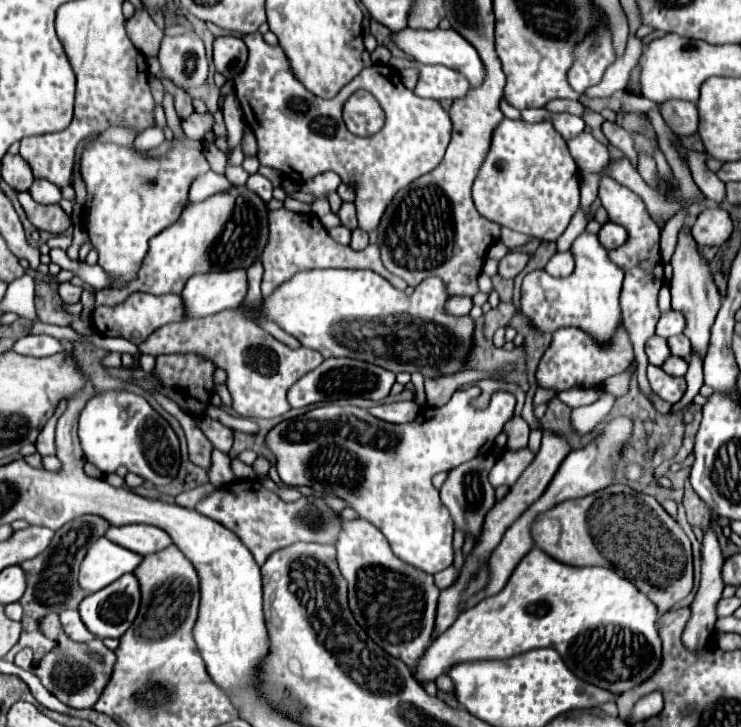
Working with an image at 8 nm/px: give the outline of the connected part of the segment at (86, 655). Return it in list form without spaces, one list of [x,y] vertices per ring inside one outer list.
[[[48,613],[46,617],[40,619],[40,631],[44,633],[44,637],[56,641],[56,647],[48,655],[44,655],[36,665],[32,663],[32,649],[22,649],[16,655],[14,663],[26,671],[32,671],[42,681],[42,685],[52,695],[56,695],[62,703],[66,703],[74,709],[94,707],[94,703],[98,701],[98,695],[102,695],[106,683],[110,681],[112,667],[116,663],[114,651],[110,651],[102,643],[102,639],[92,639],[88,643],[76,643],[76,641],[68,639],[60,627],[56,613]]]

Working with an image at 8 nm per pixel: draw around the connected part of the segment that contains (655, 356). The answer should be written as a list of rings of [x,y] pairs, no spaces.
[[[654,335],[652,339],[648,339],[646,343],[646,355],[648,355],[648,361],[652,365],[662,365],[664,359],[668,359],[668,343],[664,339],[660,339],[658,335]]]

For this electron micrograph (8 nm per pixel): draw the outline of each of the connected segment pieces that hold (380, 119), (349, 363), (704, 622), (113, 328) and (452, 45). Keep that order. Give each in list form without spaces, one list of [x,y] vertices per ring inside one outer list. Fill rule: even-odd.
[[[358,90],[344,105],[344,123],[354,135],[374,135],[384,127],[384,111],[370,93]]]
[[[326,359],[314,371],[298,379],[288,389],[288,403],[292,409],[296,409],[296,407],[308,407],[320,401],[336,401],[336,399],[350,399],[350,397],[382,401],[384,397],[388,397],[394,381],[396,381],[396,375],[392,371],[376,367],[372,363],[364,363],[356,359]]]
[[[712,529],[704,533],[704,547],[702,547],[704,563],[702,563],[702,581],[700,589],[696,593],[696,599],[692,603],[692,617],[688,621],[688,627],[682,635],[682,641],[688,649],[698,651],[704,647],[704,643],[710,639],[716,623],[716,603],[722,597],[722,553],[718,549],[718,541]]]
[[[132,293],[126,301],[114,307],[96,307],[92,313],[92,321],[96,331],[106,337],[124,337],[136,345],[140,345],[152,331],[170,323],[170,321],[184,321],[184,301],[182,295],[148,295],[148,293]]]
[[[402,29],[402,31],[396,31],[392,33],[392,41],[398,49],[402,49],[406,55],[410,55],[414,61],[418,63],[424,63],[424,65],[446,65],[450,69],[456,69],[456,71],[462,71],[470,85],[480,85],[482,79],[484,79],[484,65],[478,57],[478,51],[460,35],[456,33],[454,29]]]

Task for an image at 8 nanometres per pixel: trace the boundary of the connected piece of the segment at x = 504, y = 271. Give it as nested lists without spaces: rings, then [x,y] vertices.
[[[510,251],[504,259],[500,259],[498,275],[504,277],[504,279],[514,279],[524,269],[528,259],[530,259],[528,253],[514,253],[514,251]]]

